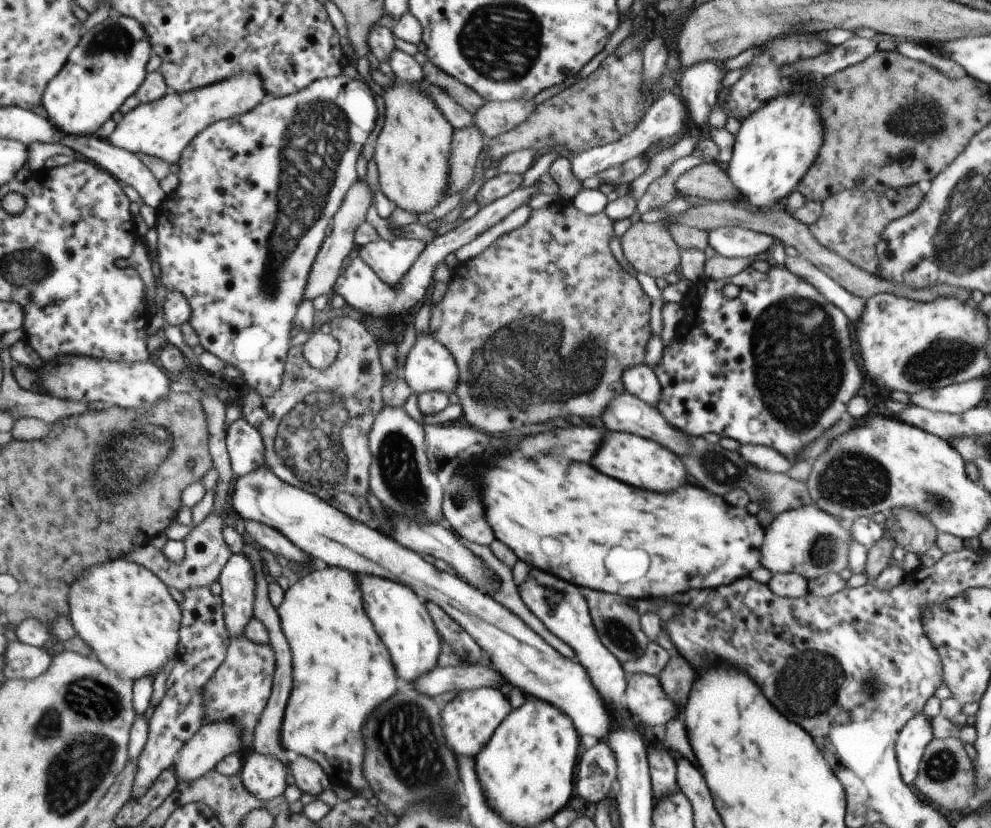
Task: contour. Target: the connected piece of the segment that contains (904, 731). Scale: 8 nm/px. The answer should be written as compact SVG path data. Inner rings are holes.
M923 713L909 718L899 730L895 739L894 750L897 766L901 770L902 780L913 786L918 776L922 755L934 738L932 721Z

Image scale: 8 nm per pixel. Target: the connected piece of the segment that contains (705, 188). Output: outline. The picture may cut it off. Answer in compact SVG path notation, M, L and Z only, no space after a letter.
M704 160L689 170L683 171L674 182L681 196L695 196L711 202L737 201L739 190L729 174L714 161Z

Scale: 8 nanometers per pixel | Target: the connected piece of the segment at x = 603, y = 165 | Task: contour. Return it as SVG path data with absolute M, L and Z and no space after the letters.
M669 92L665 94L665 96L659 97L651 104L646 115L643 116L641 122L638 123L634 131L622 136L621 139L616 140L614 143L598 146L591 148L591 150L574 154L570 163L571 174L573 174L579 182L582 182L586 178L597 174L597 172L601 172L601 170L619 167L623 162L627 162L629 158L644 154L645 150L647 150L651 144L655 144L657 140L681 133L681 128L683 128L686 118L687 108L685 108L683 100L681 100L679 96Z

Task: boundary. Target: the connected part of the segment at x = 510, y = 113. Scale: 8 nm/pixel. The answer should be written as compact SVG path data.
M532 100L484 101L472 117L486 143L490 138L518 127L532 108Z

